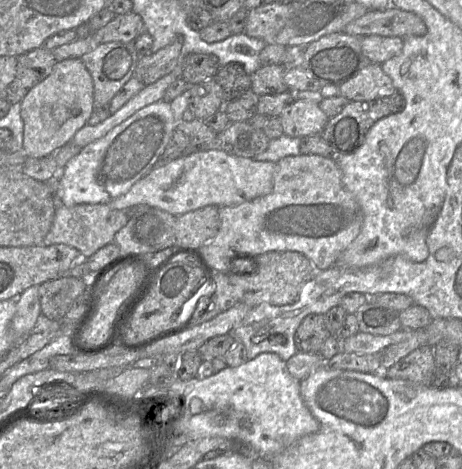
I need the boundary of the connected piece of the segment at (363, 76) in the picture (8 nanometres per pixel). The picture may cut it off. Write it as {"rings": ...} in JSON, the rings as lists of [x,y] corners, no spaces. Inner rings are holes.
{"rings":[[[371,63],[339,87],[339,95],[350,101],[371,101],[398,93],[380,64]]]}

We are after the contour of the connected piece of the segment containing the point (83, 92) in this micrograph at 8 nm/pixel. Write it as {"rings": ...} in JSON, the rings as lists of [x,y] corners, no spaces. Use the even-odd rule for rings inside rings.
{"rings":[[[80,58],[64,59],[56,62],[51,73],[32,87],[21,103],[21,118],[24,123],[23,152],[27,159],[52,156],[59,148],[70,143],[74,135],[87,125],[94,111],[93,80]]]}

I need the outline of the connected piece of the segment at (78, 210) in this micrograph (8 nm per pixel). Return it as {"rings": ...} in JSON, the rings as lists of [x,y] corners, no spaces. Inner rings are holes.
{"rings":[[[83,204],[72,208],[58,205],[52,227],[41,245],[64,244],[78,250],[82,259],[87,259],[99,249],[113,243],[116,233],[128,220],[128,210],[115,210],[108,204]]]}

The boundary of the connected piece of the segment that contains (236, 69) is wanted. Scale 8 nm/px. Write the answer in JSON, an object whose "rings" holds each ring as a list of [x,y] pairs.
{"rings":[[[231,62],[219,68],[215,78],[224,92],[225,103],[251,92],[251,77],[241,63]]]}

